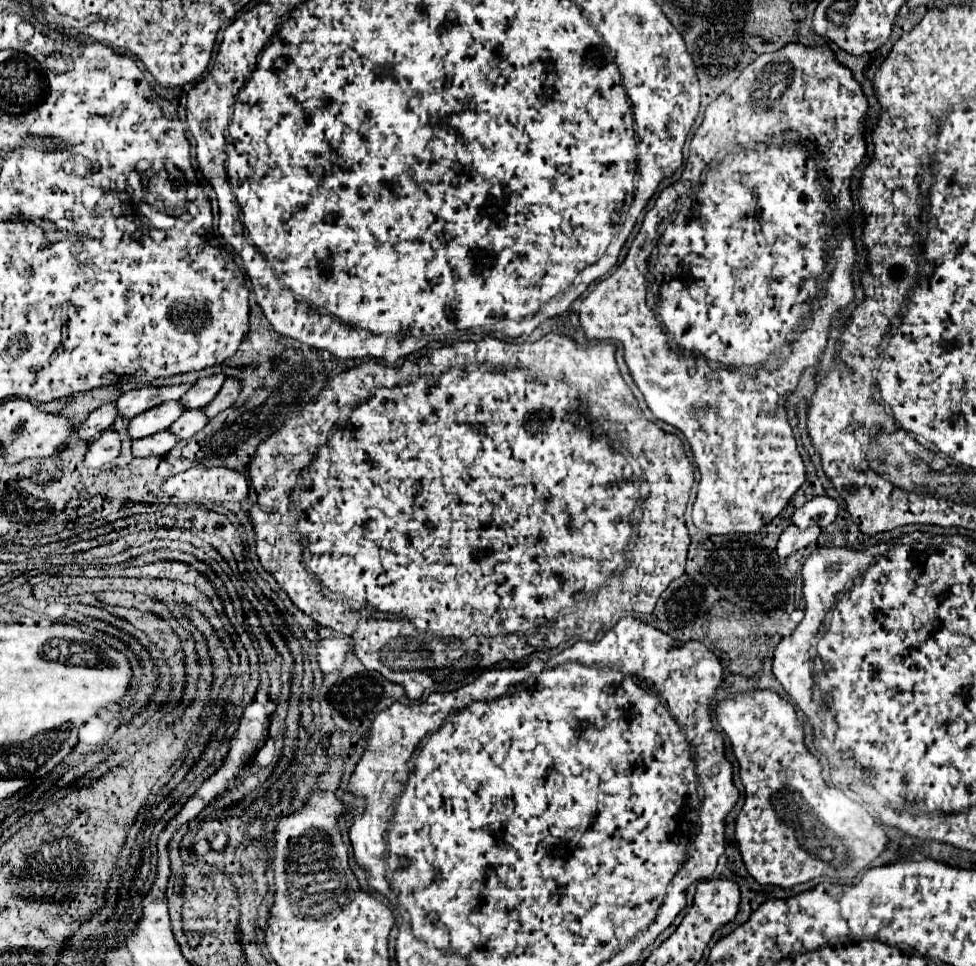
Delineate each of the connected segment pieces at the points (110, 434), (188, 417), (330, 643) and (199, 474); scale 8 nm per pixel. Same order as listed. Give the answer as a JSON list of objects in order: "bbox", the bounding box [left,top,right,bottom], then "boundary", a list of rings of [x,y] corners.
[{"bbox":[84,429,122,467],"boundary":[[[106,429],[104,433],[100,433],[100,437],[90,445],[86,457],[84,457],[84,465],[86,467],[102,467],[110,461],[114,461],[120,455],[120,447],[122,447],[122,439],[120,433],[114,429]]]},{"bbox":[170,409,208,439],"boundary":[[[188,409],[184,411],[184,415],[170,427],[170,431],[176,435],[180,435],[180,439],[190,439],[194,433],[198,433],[204,425],[208,423],[208,415],[204,413],[204,409]]]},{"bbox":[318,639,350,673],"boundary":[[[326,639],[318,643],[318,663],[322,673],[332,673],[344,665],[346,655],[350,653],[350,639]]]},{"bbox":[162,467,248,501],"boundary":[[[190,467],[184,473],[170,477],[162,491],[182,501],[244,501],[248,497],[246,477],[228,467]]]}]

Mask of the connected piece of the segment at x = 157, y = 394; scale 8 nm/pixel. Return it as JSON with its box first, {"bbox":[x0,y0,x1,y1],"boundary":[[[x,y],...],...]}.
{"bbox":[116,383,194,417],"boundary":[[[180,383],[180,385],[164,385],[164,387],[142,387],[142,389],[132,389],[120,395],[116,401],[118,413],[122,417],[136,417],[164,401],[178,401],[194,383]]]}

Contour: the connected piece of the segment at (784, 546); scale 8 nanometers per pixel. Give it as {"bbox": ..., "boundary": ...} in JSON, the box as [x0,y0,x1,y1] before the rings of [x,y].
{"bbox":[776,525,820,557],"boundary":[[[788,525],[782,531],[782,535],[780,535],[776,551],[778,551],[780,557],[788,557],[790,553],[794,553],[798,549],[804,549],[810,543],[816,543],[818,535],[820,535],[820,527],[816,527],[816,525],[812,525],[808,529],[800,529],[796,525]]]}

